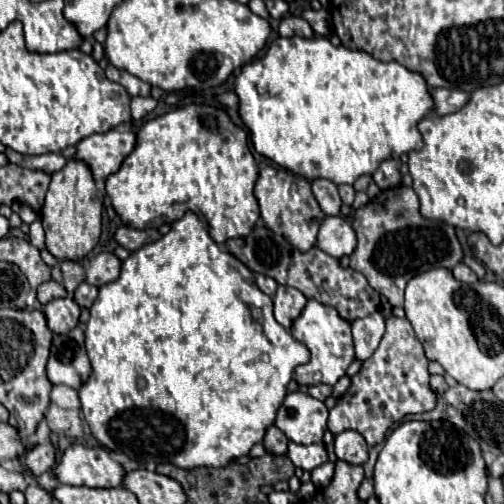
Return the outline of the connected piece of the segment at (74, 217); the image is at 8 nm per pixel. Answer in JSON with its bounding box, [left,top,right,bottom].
[42,159,104,261]

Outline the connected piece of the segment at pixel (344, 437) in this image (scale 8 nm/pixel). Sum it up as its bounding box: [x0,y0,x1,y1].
[334,431,368,465]

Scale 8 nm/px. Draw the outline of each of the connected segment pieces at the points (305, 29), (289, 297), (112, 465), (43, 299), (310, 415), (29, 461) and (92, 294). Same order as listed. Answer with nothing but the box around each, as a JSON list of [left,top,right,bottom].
[[280,17,314,37],[274,285,308,329],[56,443,124,489],[38,281,66,305],[274,391,328,445],[24,443,56,477],[74,283,98,309]]

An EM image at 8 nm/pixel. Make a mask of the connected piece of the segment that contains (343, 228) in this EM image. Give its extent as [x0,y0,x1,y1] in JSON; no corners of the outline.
[316,217,356,257]

